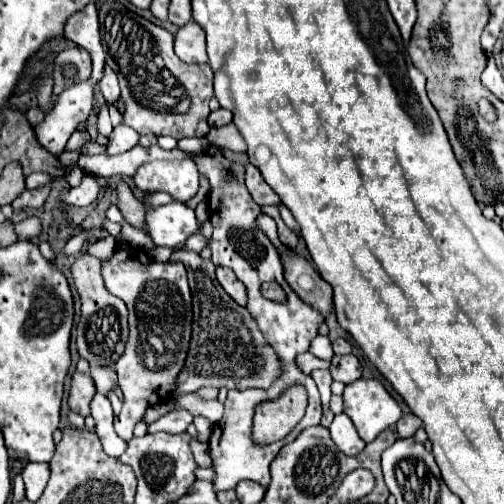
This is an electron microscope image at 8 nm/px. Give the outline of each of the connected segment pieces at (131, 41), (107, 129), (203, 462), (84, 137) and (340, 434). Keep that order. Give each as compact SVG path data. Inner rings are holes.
M104 2L98 8L100 34L106 50L106 64L116 72L120 80L122 100L126 104L124 124L134 128L138 134L174 136L180 138L202 138L210 126L206 122L212 94L212 68L210 64L186 64L174 54L174 36L144 20L142 16L126 10L120 2ZM150 56L160 56L160 72L152 64Z
M104 106L98 114L98 132L102 136L110 136L112 132L112 126L110 126L110 116L108 116L108 106Z
M192 438L190 447L194 455L194 459L200 468L208 468L212 465L212 460L208 452L208 444L202 444L197 439Z
M75 131L71 135L70 139L68 140L65 149L71 149L72 151L75 151L81 148L82 146L84 146L86 142L90 142L90 141L91 138L88 132Z
M338 414L334 422L330 424L330 434L334 444L346 454L346 456L356 456L360 450L364 450L364 440L358 436L352 420L346 414Z

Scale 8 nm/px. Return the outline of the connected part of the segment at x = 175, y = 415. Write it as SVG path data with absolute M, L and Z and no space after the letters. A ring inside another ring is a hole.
M170 410L168 414L164 414L162 418L158 418L156 422L152 422L148 426L148 433L153 434L156 432L186 432L188 424L192 422L192 414L186 410Z

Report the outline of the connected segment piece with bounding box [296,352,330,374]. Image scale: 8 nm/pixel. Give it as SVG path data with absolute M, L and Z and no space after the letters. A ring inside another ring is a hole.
M304 352L304 354L300 354L300 356L296 358L296 366L298 366L302 372L310 374L310 372L316 370L316 368L328 368L330 362L316 358L312 352Z

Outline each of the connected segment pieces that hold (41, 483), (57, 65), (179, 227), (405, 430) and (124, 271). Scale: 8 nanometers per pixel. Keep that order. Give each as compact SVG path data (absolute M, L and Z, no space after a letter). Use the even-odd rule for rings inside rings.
M28 462L22 470L22 478L24 478L24 486L26 486L26 500L36 502L40 498L40 494L44 492L46 482L50 478L50 466L40 464L40 462Z
M74 46L58 52L54 58L54 94L58 94L62 88L74 82L86 80L90 72L90 54L84 48Z
M182 202L146 208L146 234L156 246L178 246L198 230L196 214Z
M406 414L406 416L402 416L402 418L398 420L396 432L398 432L400 438L408 438L408 436L414 436L414 432L416 432L420 426L422 426L422 420L420 420L418 416Z
M132 246L116 248L112 258L102 260L102 278L108 292L124 300L128 306L128 344L114 368L124 394L122 412L116 420L116 432L120 438L130 440L132 430L144 416L146 408L170 400L176 376L184 368L192 336L192 294L184 264L156 262L148 256L148 252Z

